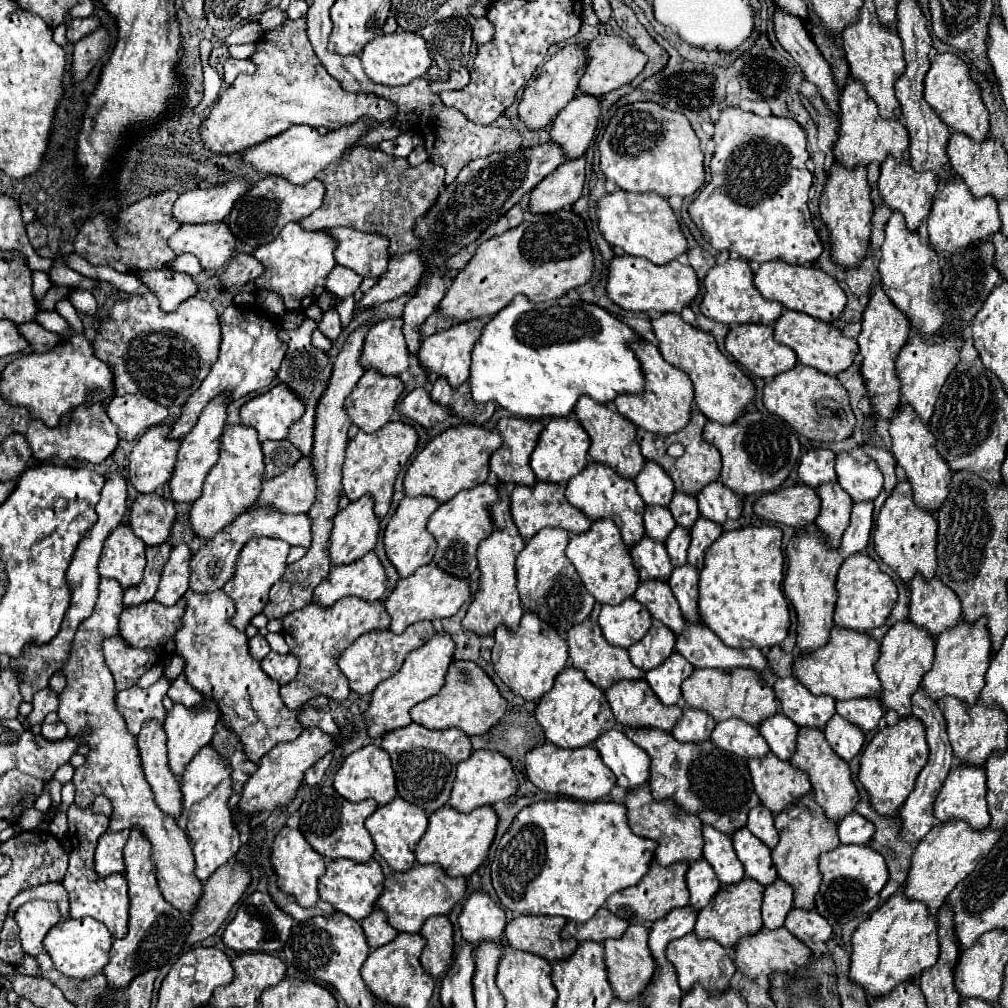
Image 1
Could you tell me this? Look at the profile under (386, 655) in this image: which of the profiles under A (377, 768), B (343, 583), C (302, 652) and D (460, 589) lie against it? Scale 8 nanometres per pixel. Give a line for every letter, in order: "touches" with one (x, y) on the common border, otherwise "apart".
A: apart
B: apart
C: touches (351, 645)
D: touches (412, 623)

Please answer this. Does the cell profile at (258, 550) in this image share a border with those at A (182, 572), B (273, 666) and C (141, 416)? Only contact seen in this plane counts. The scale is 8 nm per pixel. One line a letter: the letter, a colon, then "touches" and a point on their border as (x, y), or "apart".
A: apart
B: apart
C: apart

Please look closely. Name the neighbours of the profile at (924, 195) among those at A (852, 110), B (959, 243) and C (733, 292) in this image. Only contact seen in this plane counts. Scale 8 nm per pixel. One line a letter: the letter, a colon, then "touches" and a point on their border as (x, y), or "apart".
A: touches (894, 157)
B: touches (934, 196)
C: apart

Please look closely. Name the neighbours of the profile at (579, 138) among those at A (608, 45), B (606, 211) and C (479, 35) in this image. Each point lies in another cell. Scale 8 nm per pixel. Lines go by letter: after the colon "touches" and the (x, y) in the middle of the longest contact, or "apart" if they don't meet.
A: touches (589, 95)
B: apart
C: apart

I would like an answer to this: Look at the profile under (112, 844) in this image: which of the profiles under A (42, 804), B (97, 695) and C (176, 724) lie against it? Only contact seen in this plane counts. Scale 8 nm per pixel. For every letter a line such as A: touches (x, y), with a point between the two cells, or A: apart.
A: apart
B: touches (118, 831)
C: apart

